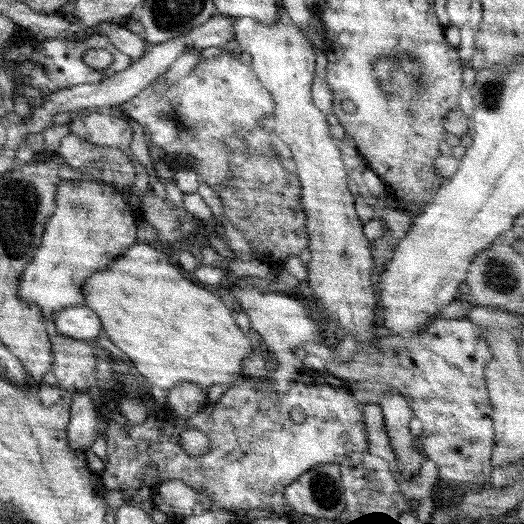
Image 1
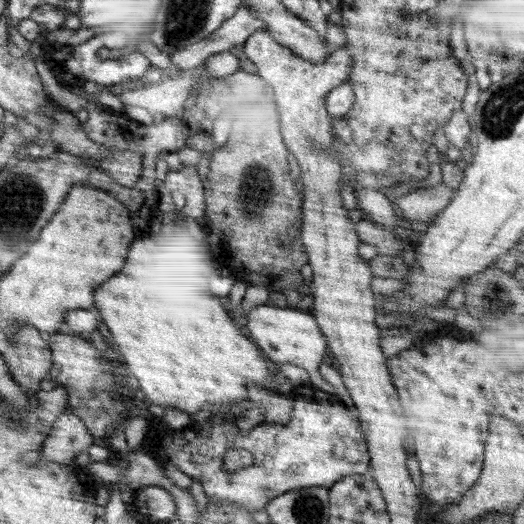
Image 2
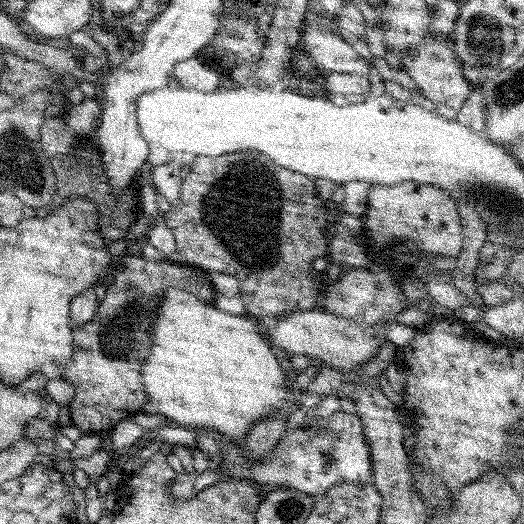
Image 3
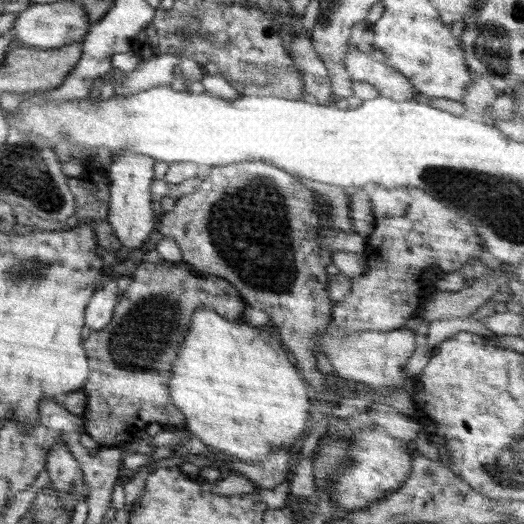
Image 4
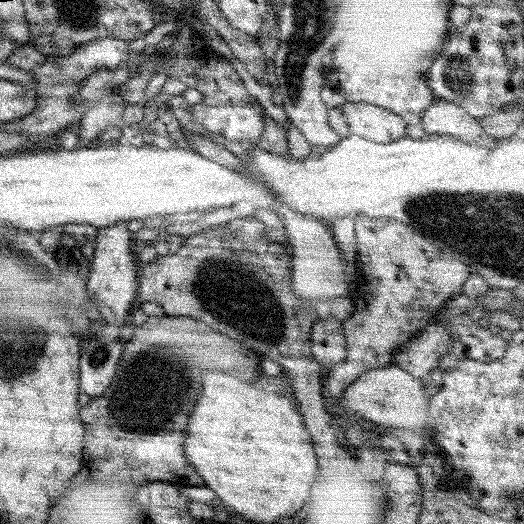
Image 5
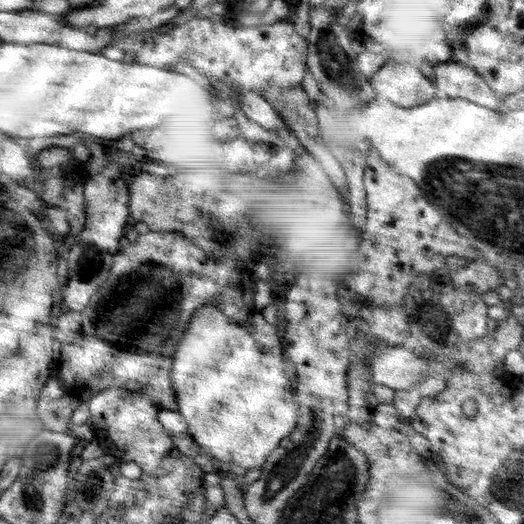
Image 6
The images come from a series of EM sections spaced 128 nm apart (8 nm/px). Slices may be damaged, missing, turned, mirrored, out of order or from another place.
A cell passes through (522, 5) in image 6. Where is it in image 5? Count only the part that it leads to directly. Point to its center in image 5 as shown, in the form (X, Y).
(482, 69)

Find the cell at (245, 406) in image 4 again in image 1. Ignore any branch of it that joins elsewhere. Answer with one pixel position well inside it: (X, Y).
(175, 333)

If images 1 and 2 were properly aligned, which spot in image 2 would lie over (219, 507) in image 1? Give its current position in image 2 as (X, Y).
(202, 513)

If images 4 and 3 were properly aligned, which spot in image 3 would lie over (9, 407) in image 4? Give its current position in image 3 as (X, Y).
(0, 397)

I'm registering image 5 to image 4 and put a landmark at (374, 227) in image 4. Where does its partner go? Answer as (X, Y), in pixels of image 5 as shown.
(358, 265)

